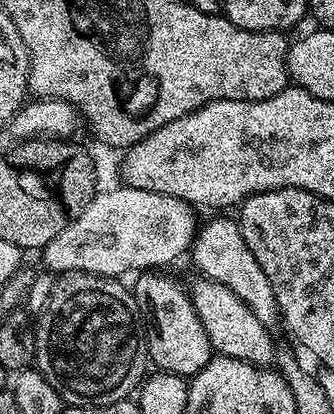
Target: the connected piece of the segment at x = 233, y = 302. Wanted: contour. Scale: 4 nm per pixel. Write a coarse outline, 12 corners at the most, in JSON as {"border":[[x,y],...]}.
{"border":[[211,278],[188,293],[211,351],[253,366],[276,358],[271,327]]}

